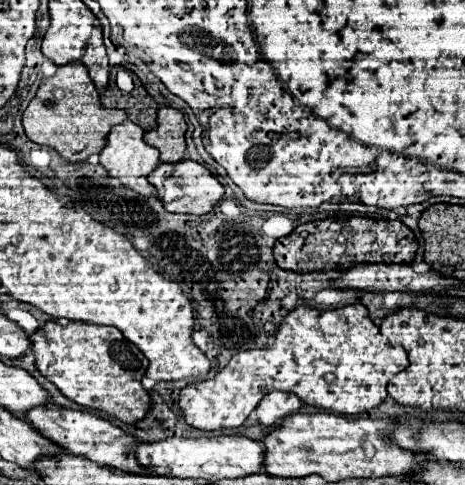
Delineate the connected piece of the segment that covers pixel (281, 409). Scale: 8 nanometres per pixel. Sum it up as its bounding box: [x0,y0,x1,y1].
[255,391,301,427]

